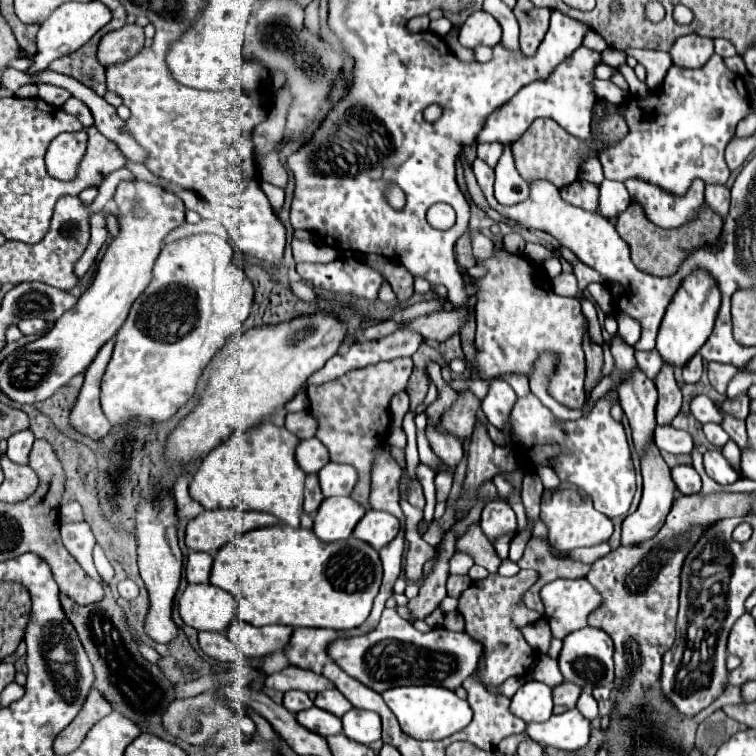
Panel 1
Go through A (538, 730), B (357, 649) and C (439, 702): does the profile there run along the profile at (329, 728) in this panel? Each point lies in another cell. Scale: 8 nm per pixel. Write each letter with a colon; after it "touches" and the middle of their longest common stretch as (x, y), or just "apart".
A: apart
B: apart
C: apart

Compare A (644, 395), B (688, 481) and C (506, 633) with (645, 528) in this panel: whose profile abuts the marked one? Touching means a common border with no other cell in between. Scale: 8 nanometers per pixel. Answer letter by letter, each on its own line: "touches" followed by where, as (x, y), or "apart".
A: touches (646, 450)
B: touches (671, 479)
C: apart

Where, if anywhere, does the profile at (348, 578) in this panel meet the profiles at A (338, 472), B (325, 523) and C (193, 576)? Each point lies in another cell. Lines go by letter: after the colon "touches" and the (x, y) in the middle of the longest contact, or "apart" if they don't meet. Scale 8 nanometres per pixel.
A: apart
B: touches (330, 541)
C: touches (211, 567)

